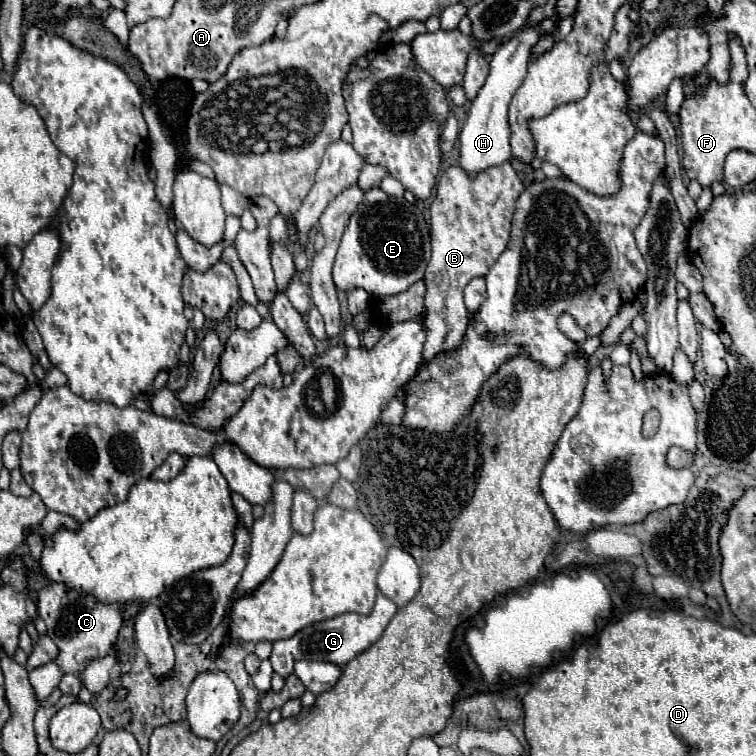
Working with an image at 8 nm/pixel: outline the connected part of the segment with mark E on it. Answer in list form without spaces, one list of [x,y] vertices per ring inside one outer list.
[[[372,188],[366,192],[360,208],[352,214],[346,234],[342,234],[332,268],[332,280],[342,292],[364,288],[372,296],[394,296],[424,278],[428,260],[430,234],[420,208],[404,198],[394,198]]]

